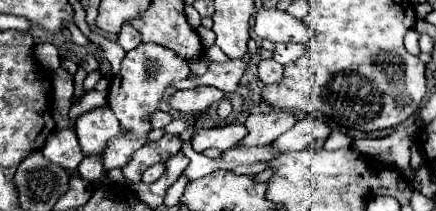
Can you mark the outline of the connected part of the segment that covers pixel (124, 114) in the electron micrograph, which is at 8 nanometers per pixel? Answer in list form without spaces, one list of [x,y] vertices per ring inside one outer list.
[[[139,44],[135,50],[127,52],[121,62],[121,72],[117,74],[115,82],[109,86],[109,108],[119,118],[121,126],[129,130],[129,134],[121,134],[113,140],[109,140],[109,146],[103,154],[103,168],[123,168],[135,150],[139,150],[147,142],[147,134],[151,132],[149,114],[157,110],[159,102],[163,100],[163,94],[167,86],[175,80],[189,76],[189,64],[179,58],[173,50],[157,44]]]

